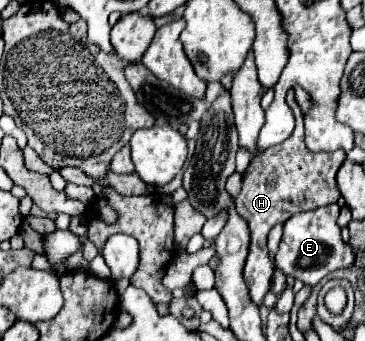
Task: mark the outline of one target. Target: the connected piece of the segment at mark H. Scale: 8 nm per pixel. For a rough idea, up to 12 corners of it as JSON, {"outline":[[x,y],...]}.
{"outline":[[295,132],[257,156],[235,208],[249,224],[243,278],[259,306],[271,288],[269,230],[339,200],[345,152],[311,152]]}

